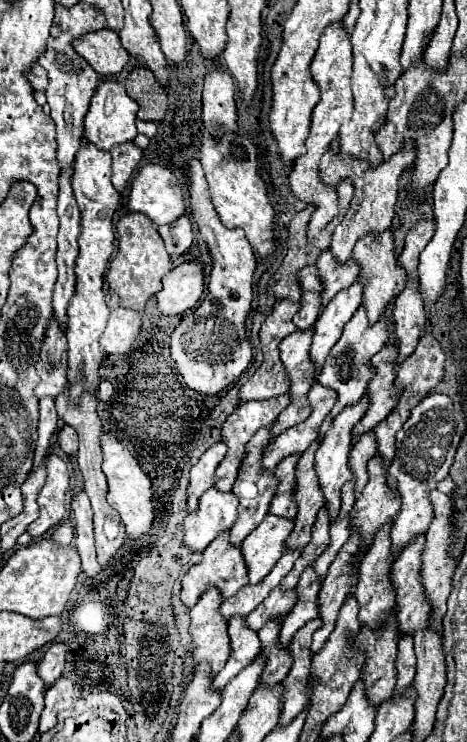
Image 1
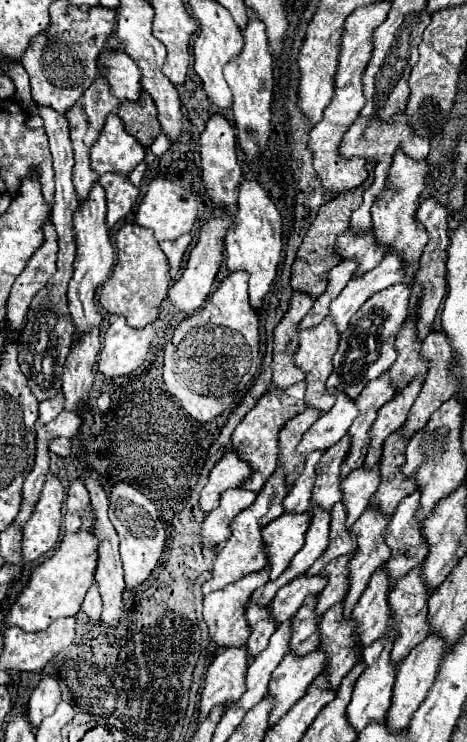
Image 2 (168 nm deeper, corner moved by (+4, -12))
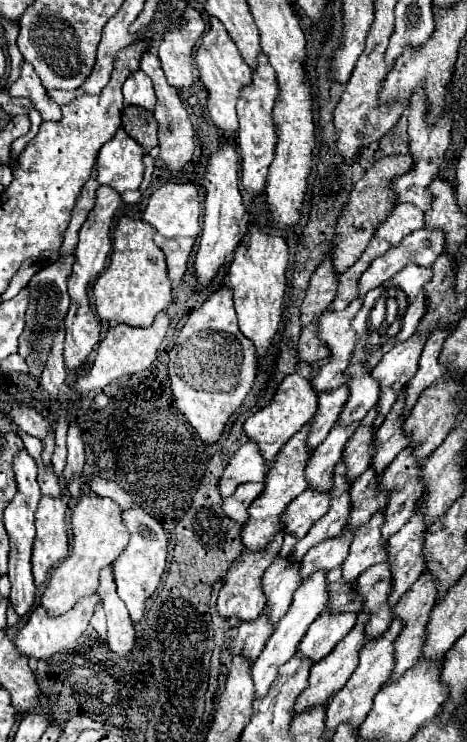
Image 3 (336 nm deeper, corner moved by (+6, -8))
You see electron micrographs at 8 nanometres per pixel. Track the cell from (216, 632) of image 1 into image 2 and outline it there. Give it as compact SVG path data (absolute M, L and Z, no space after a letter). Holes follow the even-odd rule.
M267 568L259 570L251 576L245 576L243 580L233 582L203 598L203 620L209 628L209 638L217 648L239 648L247 642L249 628L247 628L247 620L243 620L243 612L247 608L247 600L251 596L251 592L263 584L267 584Z

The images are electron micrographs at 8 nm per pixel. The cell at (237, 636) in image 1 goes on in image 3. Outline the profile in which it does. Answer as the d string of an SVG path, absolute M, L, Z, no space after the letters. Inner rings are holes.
M277 556L263 576L263 592L267 596L267 616L271 624L277 624L285 616L293 592L301 584L301 562Z

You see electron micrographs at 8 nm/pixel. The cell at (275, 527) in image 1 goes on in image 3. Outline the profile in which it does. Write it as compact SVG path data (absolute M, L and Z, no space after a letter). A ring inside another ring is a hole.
M307 488L301 496L297 496L289 508L283 514L283 530L285 530L285 540L281 546L281 556L289 556L295 548L295 544L309 532L309 528L325 516L329 510L331 502L331 492L329 490L317 490L317 488Z

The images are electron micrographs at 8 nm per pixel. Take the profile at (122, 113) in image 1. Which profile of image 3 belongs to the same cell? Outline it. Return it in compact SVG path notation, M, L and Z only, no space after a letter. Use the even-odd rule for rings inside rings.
M123 128L103 144L97 156L97 182L117 192L137 190L143 182L143 148L133 142Z

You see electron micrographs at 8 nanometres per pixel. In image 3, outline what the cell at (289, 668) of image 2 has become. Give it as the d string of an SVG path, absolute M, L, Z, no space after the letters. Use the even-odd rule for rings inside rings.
M323 612L307 630L299 644L299 652L305 652L311 660L325 658L339 640L343 640L355 626L355 612Z

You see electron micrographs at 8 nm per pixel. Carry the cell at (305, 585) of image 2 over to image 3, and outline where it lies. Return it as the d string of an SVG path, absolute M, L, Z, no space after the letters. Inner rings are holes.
M345 528L339 536L323 540L317 546L313 546L301 560L303 580L305 580L305 576L309 576L309 572L315 572L317 568L331 570L331 568L337 568L339 564L343 564L343 560L349 554L351 540L353 540L353 530Z

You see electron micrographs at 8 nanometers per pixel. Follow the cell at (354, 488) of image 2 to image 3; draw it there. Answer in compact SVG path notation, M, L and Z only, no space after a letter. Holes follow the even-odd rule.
M401 390L399 400L395 402L389 416L385 416L385 422L377 430L377 450L371 460L377 474L381 474L393 462L393 458L411 444L411 440L403 430L405 424L403 408L405 408L405 390Z

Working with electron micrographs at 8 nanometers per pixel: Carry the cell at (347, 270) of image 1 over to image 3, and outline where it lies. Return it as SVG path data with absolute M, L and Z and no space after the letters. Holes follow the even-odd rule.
M397 204L393 212L389 214L389 220L381 224L377 230L377 238L389 240L393 246L397 246L409 232L419 230L425 226L423 210L413 204Z

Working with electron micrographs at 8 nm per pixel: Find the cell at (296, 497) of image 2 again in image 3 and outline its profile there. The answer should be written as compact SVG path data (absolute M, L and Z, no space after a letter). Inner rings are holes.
M353 422L349 426L337 424L329 436L315 448L309 464L307 464L307 478L311 486L317 488L331 488L333 484L333 468L337 460L343 456L345 444L349 442L349 436L357 430L359 422Z

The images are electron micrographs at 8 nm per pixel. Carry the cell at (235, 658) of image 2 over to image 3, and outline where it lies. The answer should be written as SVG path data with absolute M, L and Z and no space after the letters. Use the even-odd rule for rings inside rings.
M267 610L261 612L261 616L255 622L245 622L237 628L237 636L231 644L233 654L243 654L251 662L263 652L265 642L273 634L273 624L267 620Z

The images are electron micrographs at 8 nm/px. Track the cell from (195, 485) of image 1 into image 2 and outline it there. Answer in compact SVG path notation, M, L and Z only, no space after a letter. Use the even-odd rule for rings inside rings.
M233 452L223 454L221 460L215 462L213 470L209 472L209 480L205 484L205 488L201 490L201 498L199 498L199 510L201 512L211 512L213 508L217 508L219 504L219 496L229 490L235 488L243 482L243 478L249 476L249 468L247 464L243 464L243 460L235 458Z

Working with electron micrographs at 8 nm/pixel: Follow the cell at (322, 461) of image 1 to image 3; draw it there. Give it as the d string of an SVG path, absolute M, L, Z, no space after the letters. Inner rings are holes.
M413 334L409 340L399 342L393 346L391 352L387 352L381 362L373 368L373 376L381 382L381 398L379 398L379 416L375 420L375 428L379 428L397 402L399 390L415 376L419 356L425 348L429 334Z

